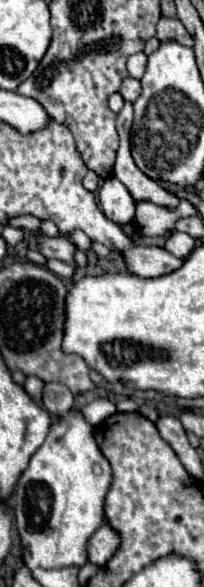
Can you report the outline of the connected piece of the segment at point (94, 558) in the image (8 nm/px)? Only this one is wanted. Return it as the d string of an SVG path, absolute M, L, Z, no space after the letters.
M108 524L100 526L86 542L88 562L96 566L104 566L110 560L110 556L116 552L118 544L120 544L118 534Z

